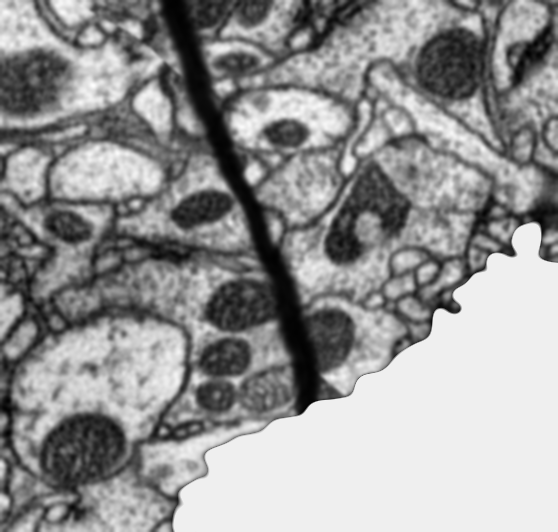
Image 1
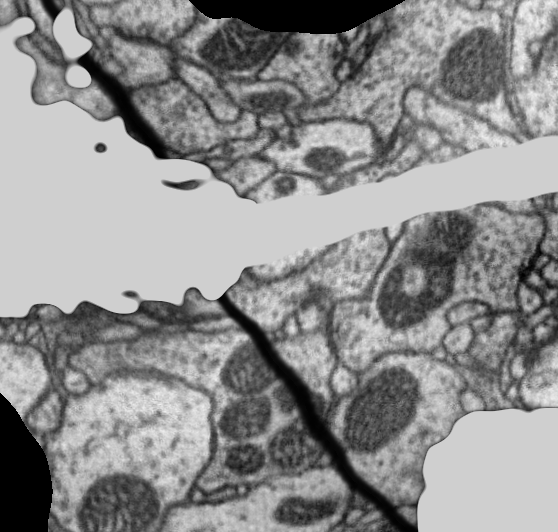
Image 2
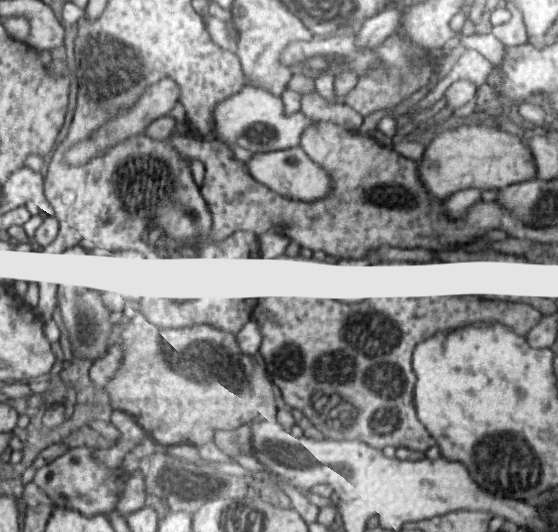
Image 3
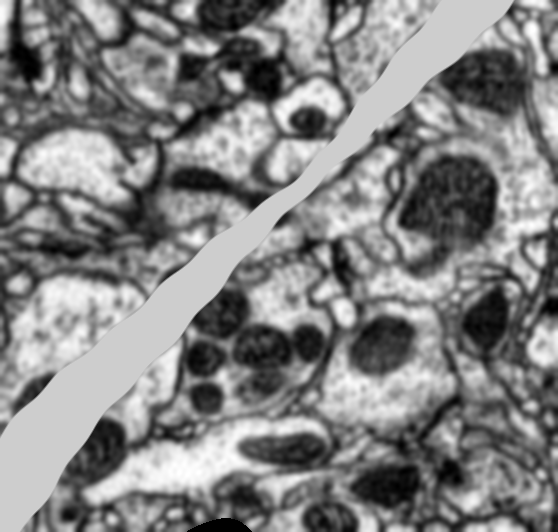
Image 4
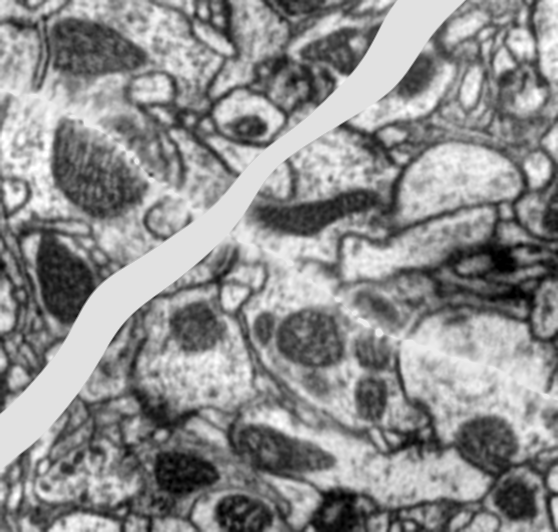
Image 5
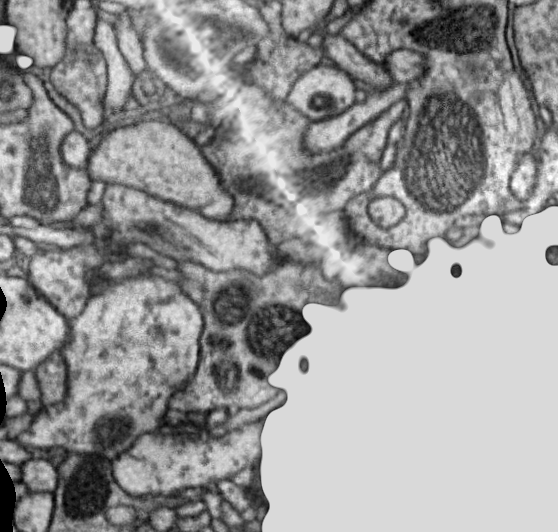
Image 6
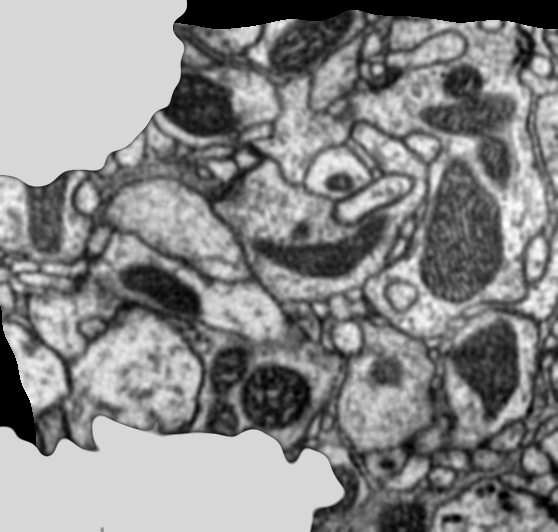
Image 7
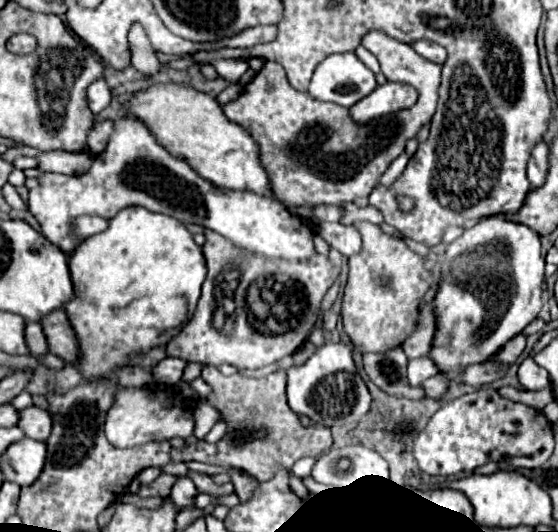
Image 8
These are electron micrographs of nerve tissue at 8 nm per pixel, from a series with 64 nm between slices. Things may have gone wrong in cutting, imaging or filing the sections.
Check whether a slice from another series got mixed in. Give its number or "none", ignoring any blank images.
none

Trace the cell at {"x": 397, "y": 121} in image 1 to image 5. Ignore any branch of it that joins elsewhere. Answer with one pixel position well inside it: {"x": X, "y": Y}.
{"x": 161, "y": 114}

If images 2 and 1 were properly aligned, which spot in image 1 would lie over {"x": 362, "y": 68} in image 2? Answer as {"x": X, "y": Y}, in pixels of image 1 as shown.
{"x": 324, "y": 37}

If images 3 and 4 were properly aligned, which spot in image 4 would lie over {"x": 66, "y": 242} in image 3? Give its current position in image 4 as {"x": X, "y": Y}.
{"x": 515, "y": 271}

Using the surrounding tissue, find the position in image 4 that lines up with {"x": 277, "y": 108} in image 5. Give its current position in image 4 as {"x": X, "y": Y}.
{"x": 279, "y": 100}

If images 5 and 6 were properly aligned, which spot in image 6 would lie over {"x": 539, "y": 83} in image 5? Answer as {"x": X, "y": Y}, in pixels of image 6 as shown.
{"x": 67, "y": 63}

